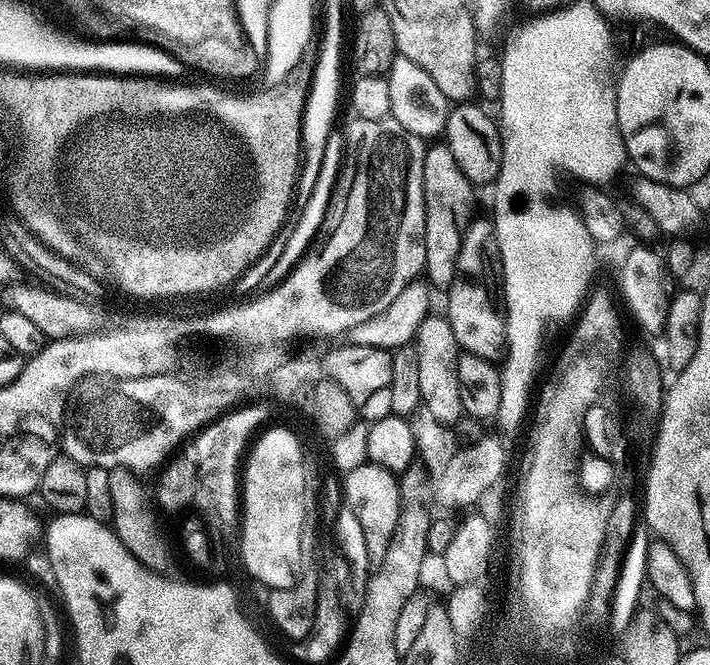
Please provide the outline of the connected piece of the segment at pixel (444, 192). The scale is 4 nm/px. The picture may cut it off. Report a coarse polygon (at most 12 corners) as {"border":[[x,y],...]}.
{"border":[[443,142],[422,166],[426,280],[456,278],[474,185]]}

